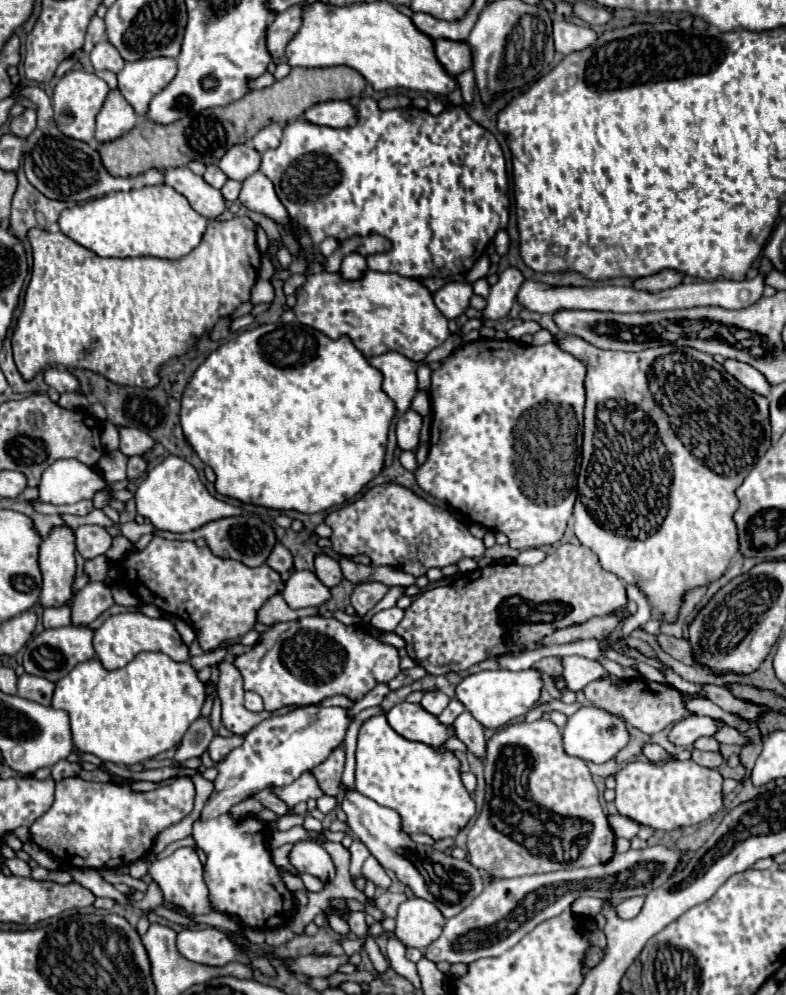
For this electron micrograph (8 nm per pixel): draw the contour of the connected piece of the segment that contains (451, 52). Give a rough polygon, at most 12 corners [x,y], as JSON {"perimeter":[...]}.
{"perimeter":[[434,42],[438,62],[456,76],[472,66],[466,42]]}

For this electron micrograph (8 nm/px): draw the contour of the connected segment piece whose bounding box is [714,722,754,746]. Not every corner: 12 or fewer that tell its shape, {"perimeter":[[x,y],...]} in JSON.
{"perimeter":[[718,722],[720,732],[716,738],[720,744],[754,744],[752,738],[738,730]]}

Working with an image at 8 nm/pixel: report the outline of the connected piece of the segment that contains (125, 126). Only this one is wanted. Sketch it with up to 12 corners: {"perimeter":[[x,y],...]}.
{"perimeter":[[120,92],[96,116],[96,142],[128,134],[138,116]]}

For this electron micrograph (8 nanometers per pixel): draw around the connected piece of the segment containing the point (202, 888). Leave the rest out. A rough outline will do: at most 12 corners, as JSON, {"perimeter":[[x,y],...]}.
{"perimeter":[[194,848],[152,862],[148,874],[188,916],[214,912]]}

